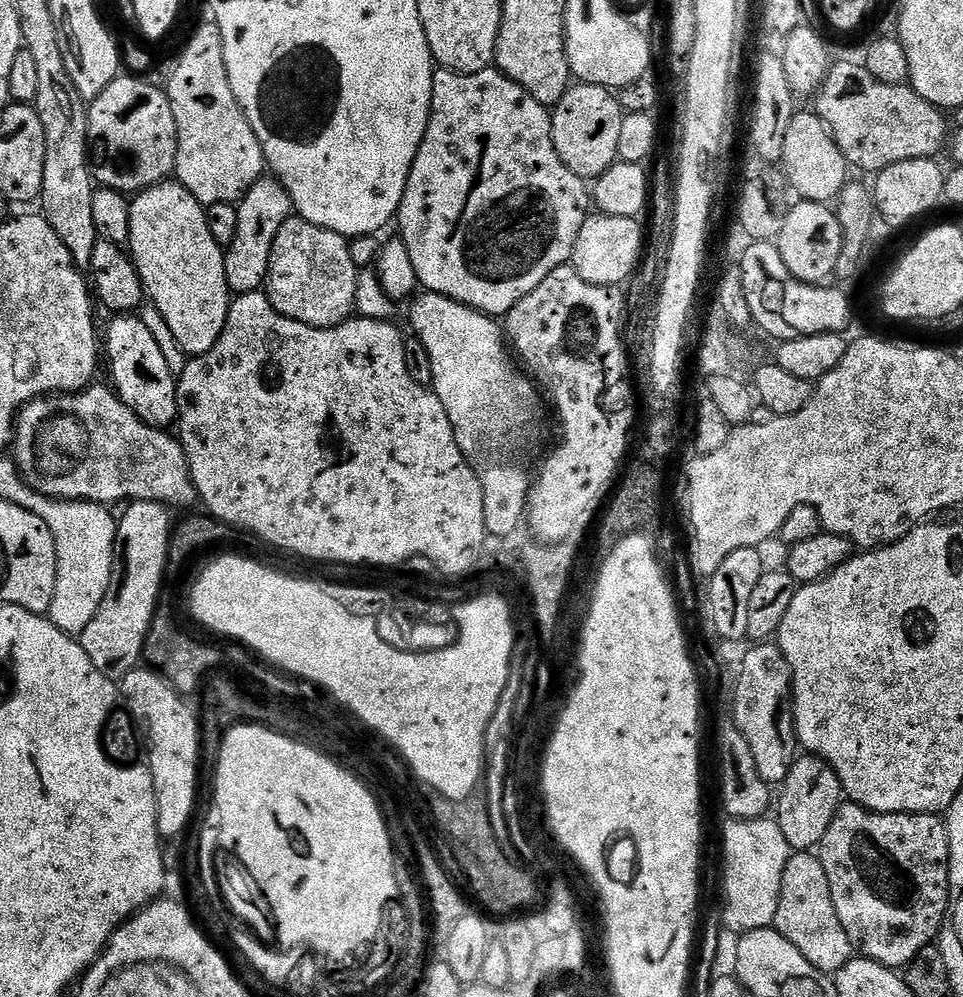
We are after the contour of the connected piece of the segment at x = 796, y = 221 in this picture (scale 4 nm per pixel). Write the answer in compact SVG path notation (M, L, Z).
M801 200L796 204L784 217L776 243L779 246L779 253L782 254L782 260L792 276L804 284L817 285L821 281L820 275L830 276L835 273L844 245L841 223L838 222L835 211L825 204Z

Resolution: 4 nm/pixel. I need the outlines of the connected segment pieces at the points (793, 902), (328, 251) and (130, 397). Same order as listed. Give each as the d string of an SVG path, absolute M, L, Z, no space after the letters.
M793 851L788 857L786 870L782 874L782 890L774 927L794 946L798 946L806 962L813 964L819 972L835 974L854 959L852 940L842 922L838 922L838 914L834 910L830 878L826 878L819 855L811 851Z
M287 220L272 243L272 260L266 277L268 301L283 316L311 328L333 328L344 323L356 307L358 273L348 244L349 241L333 229L314 226L311 220Z
M120 314L108 324L108 329L103 329L102 340L108 343L108 360L112 363L112 380L115 391L123 404L142 422L146 422L152 428L171 429L177 423L178 413L176 410L176 381L177 377L172 376L166 360L159 350L158 344L154 342L154 337L150 331L146 330L139 318L133 318L128 314Z

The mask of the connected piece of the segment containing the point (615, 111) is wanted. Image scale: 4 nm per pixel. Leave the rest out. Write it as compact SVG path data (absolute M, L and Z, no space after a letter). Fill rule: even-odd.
M576 82L551 109L552 141L564 165L585 182L595 182L618 160L618 133L625 111L609 89L597 84ZM556 107L556 108L555 108Z

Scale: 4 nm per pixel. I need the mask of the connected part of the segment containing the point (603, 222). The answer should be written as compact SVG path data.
M592 214L582 230L578 230L578 242L574 242L570 264L576 273L586 278L586 282L603 288L620 286L631 281L640 263L645 243L646 232L637 217Z

